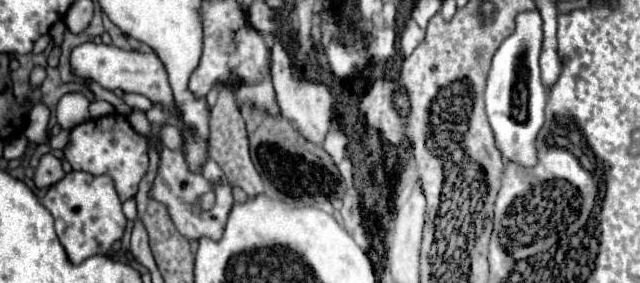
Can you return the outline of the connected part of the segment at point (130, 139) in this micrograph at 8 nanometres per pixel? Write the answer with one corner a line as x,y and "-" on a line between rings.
115,112
109,116
95,118
95,120
93,118
85,120
77,124
75,128
71,128
69,142
63,148
63,154
73,170
83,170
93,176
109,174
115,180
115,188
117,188
121,202
125,202
137,194
139,182
147,174
151,146
159,148
159,142
153,136
143,136
135,132
129,120
123,114

